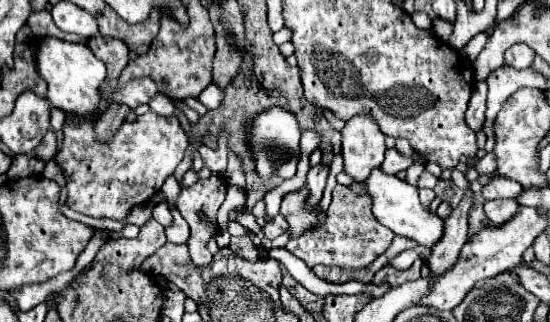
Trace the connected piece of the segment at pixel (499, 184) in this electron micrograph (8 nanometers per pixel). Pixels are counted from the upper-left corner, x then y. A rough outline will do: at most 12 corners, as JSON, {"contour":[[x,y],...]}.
{"contour":[[496,177],[482,187],[484,199],[516,197],[522,187]]}

